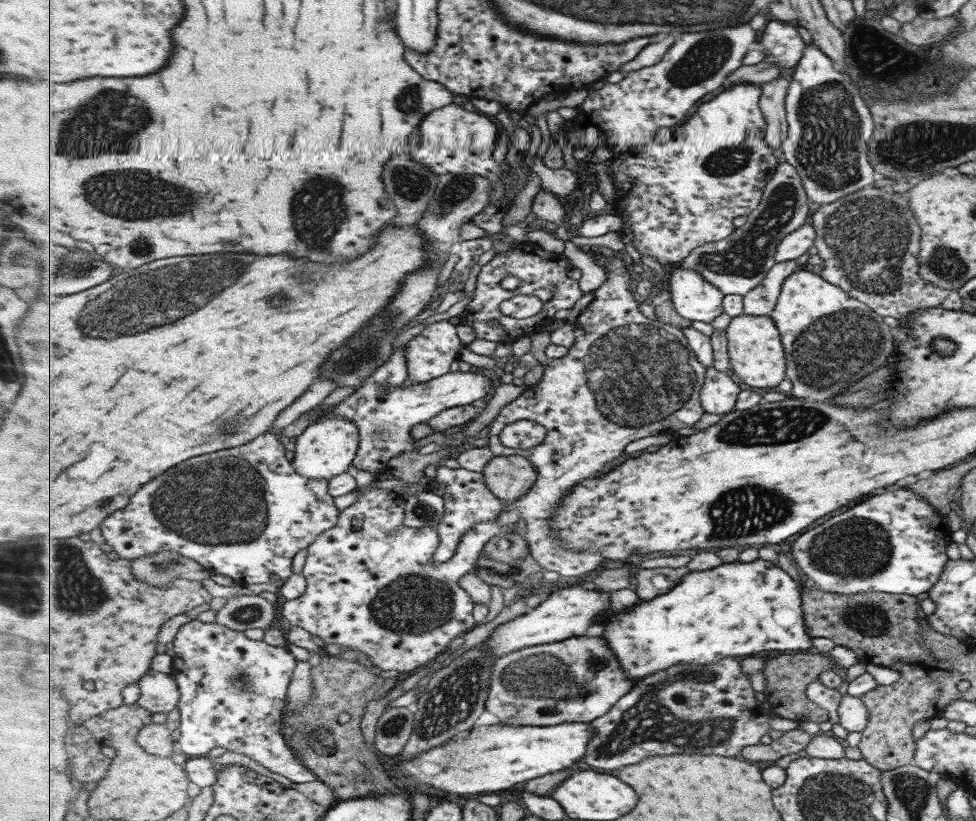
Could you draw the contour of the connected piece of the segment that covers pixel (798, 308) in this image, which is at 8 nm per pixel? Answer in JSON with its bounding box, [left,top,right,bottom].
[770,266,896,402]

